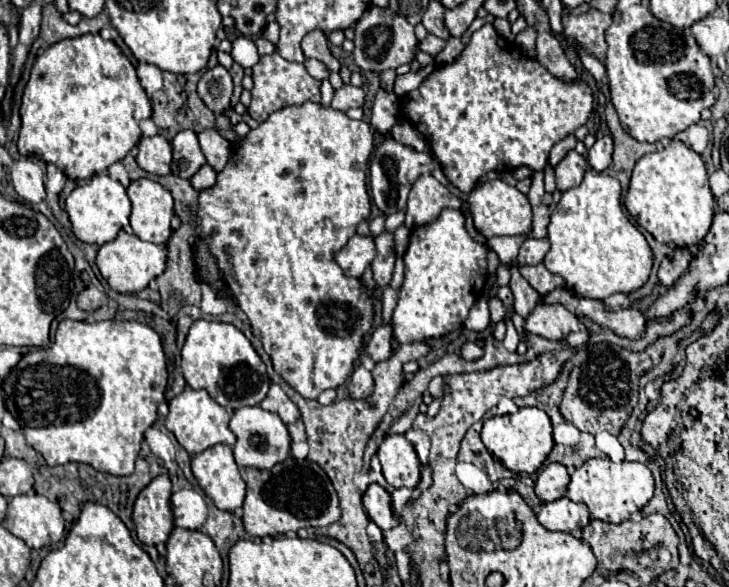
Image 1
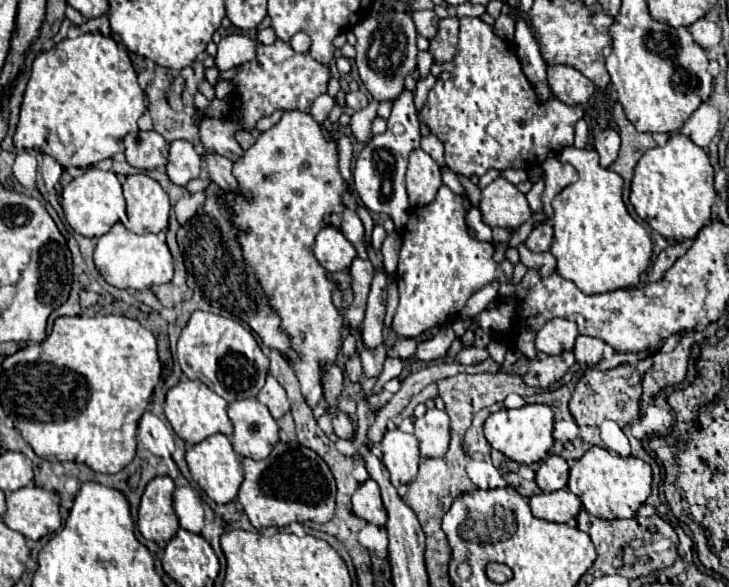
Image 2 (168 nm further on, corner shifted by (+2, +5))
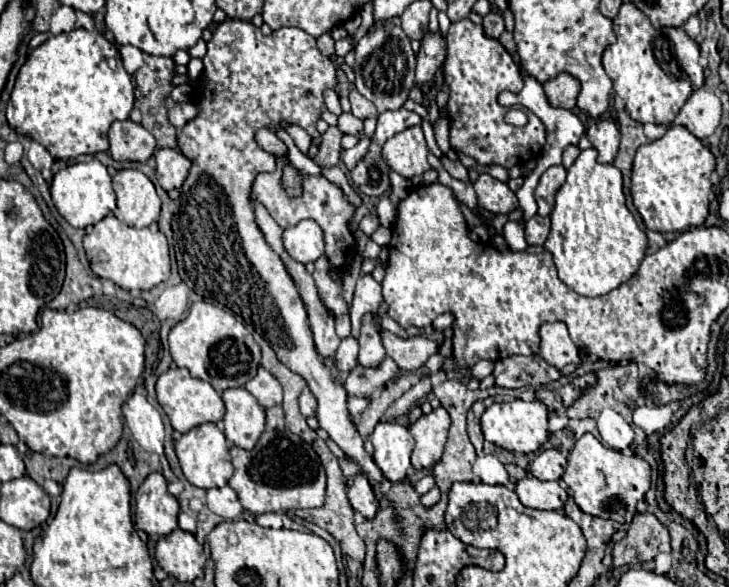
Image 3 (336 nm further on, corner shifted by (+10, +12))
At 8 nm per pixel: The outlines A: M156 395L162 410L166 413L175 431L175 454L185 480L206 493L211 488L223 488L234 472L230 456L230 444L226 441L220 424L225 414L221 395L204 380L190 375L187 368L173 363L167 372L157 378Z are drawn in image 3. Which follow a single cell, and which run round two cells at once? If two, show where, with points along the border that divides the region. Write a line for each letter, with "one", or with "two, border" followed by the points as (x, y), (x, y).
A: two, border (219, 424), (207, 421), (178, 435)

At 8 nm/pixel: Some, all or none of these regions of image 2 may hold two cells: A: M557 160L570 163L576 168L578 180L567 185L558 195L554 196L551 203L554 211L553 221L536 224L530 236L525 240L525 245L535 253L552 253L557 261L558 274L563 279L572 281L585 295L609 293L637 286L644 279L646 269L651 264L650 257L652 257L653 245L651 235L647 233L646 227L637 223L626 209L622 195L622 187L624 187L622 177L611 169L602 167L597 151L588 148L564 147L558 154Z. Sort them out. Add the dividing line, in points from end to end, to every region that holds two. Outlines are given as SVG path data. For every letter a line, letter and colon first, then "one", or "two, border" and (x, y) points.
A: two, border (552, 222), (553, 239), (549, 251)

